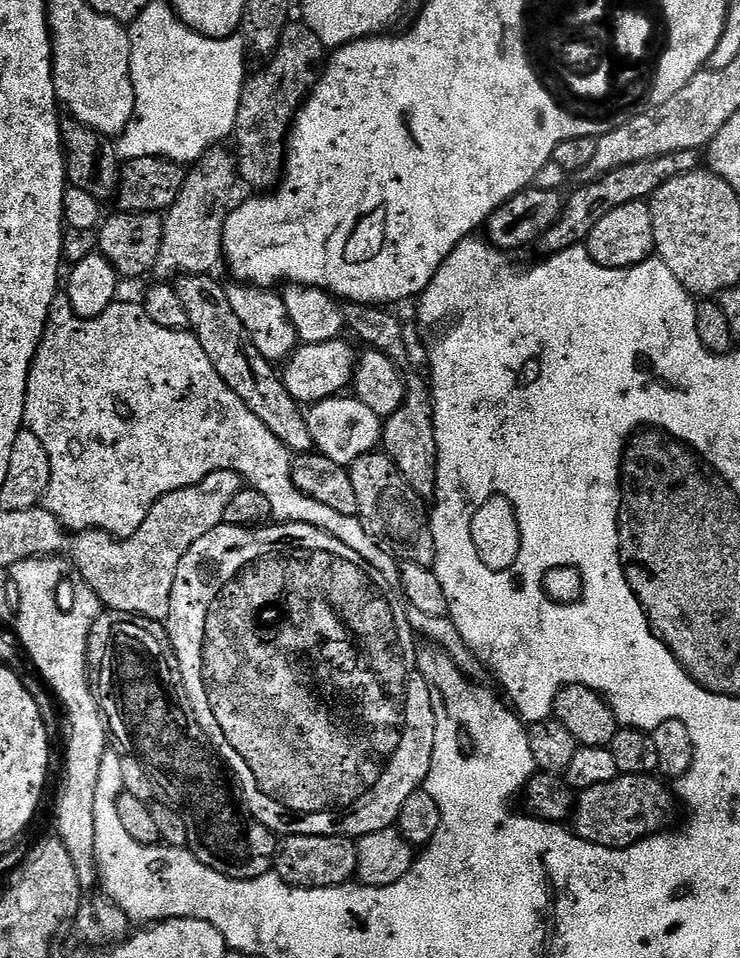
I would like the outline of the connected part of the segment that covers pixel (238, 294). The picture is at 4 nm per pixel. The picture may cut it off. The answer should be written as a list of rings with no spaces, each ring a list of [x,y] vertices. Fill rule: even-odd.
[[[239,282],[231,286],[233,288],[224,296],[225,302],[228,303],[226,316],[231,327],[238,333],[240,345],[244,347],[249,360],[253,362],[265,360],[268,364],[278,363],[277,365],[287,361],[297,347],[298,341],[288,323],[283,299],[273,291],[259,290]]]

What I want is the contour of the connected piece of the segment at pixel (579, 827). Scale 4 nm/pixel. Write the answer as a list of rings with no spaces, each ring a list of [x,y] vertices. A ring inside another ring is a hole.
[[[620,774],[615,780],[590,786],[590,790],[575,797],[570,813],[571,831],[579,840],[597,844],[600,848],[625,848],[637,844],[665,827],[668,796],[663,786],[659,779],[648,774]]]

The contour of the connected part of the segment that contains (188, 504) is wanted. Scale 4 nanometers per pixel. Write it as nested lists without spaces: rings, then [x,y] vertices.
[[[212,472],[194,486],[179,488],[166,494],[162,499],[155,500],[147,514],[143,516],[141,525],[129,536],[123,539],[111,538],[91,530],[68,534],[60,544],[59,555],[68,556],[69,562],[76,567],[77,574],[84,579],[83,587],[91,592],[109,613],[119,614],[125,618],[152,616],[159,604],[161,607],[162,597],[171,585],[172,573],[176,571],[178,562],[188,551],[195,548],[202,534],[211,532],[217,527],[218,514],[224,512],[226,502],[230,502],[230,498],[237,490],[237,481],[231,472]]]

